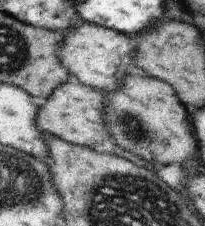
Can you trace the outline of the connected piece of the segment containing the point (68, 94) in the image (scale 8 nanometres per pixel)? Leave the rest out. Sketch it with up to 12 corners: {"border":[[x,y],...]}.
{"border":[[69,78],[36,108],[43,133],[93,149],[102,91]]}

